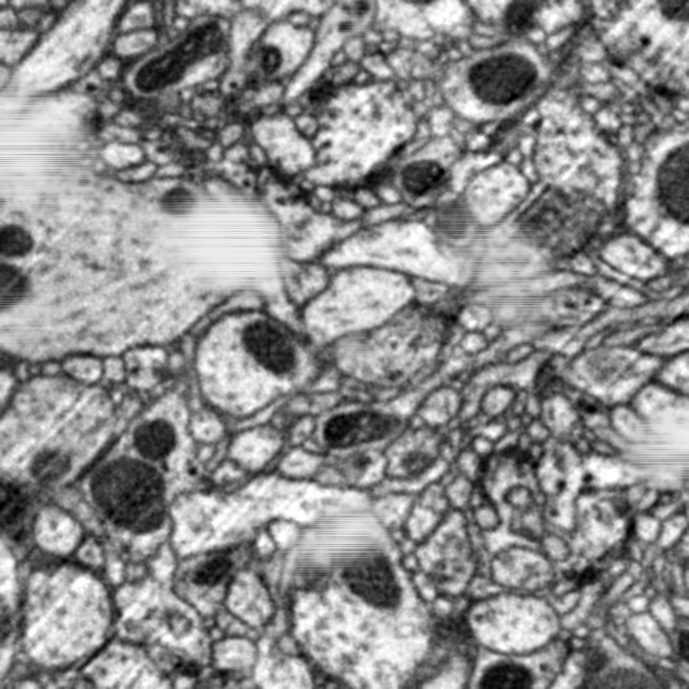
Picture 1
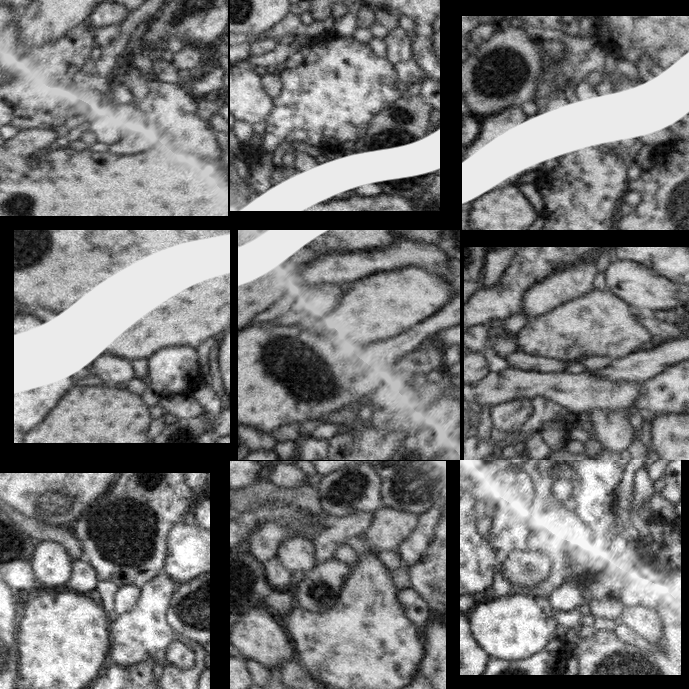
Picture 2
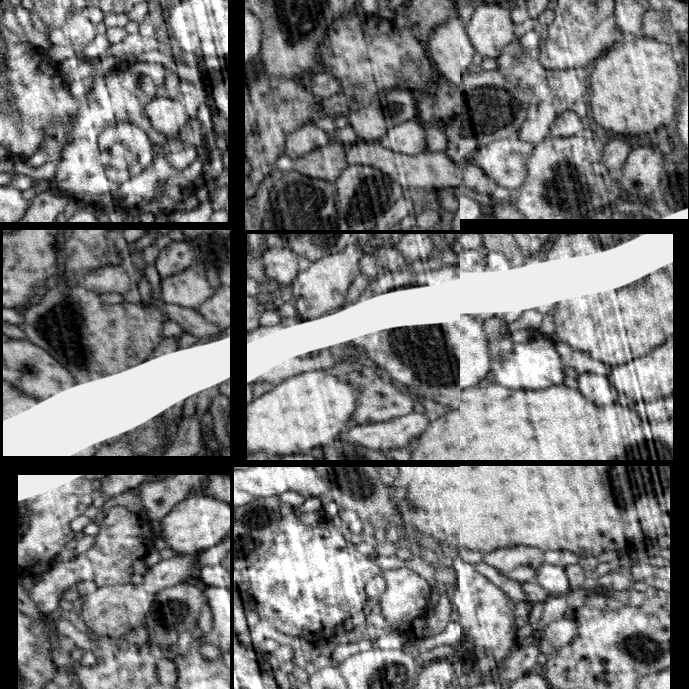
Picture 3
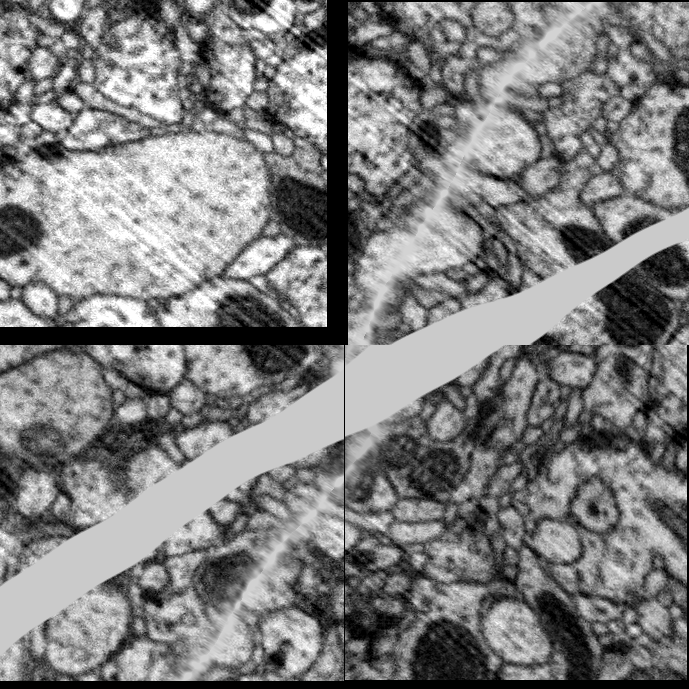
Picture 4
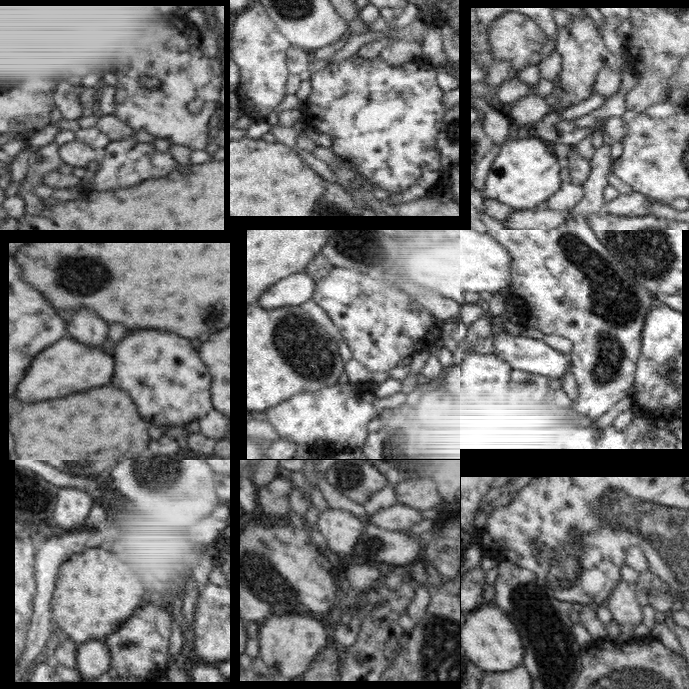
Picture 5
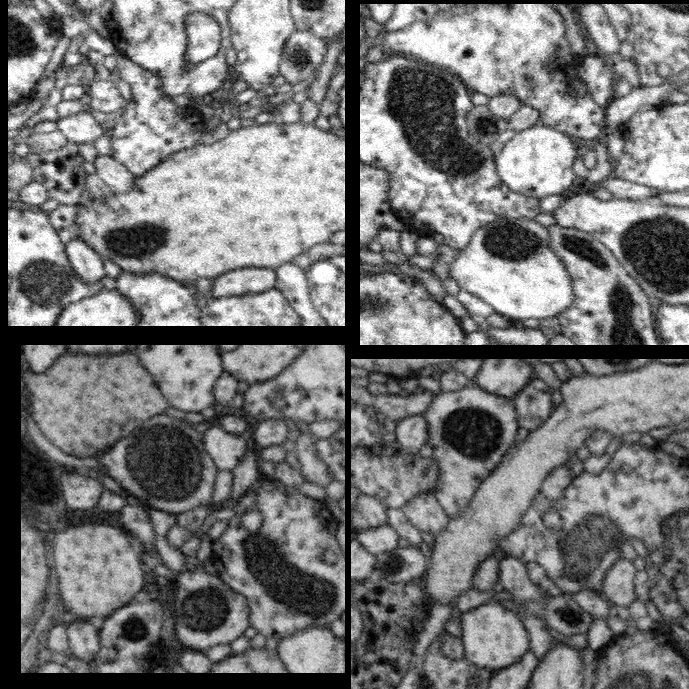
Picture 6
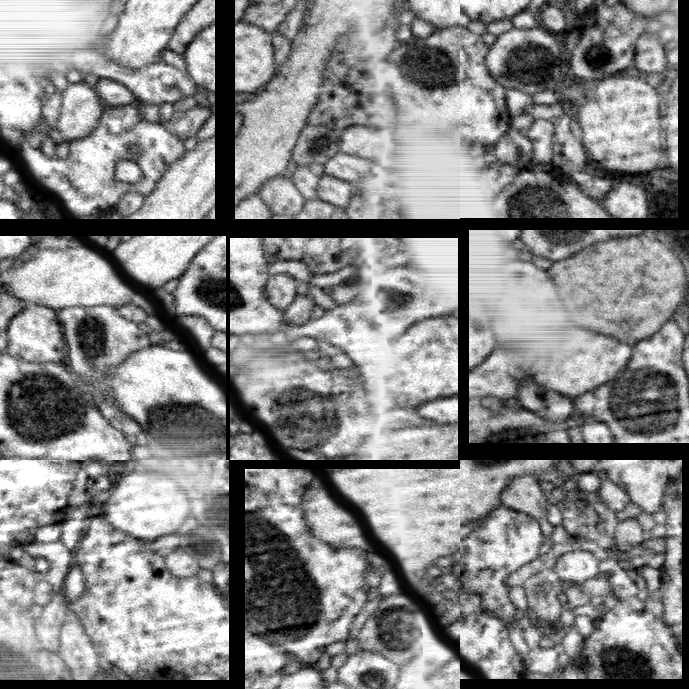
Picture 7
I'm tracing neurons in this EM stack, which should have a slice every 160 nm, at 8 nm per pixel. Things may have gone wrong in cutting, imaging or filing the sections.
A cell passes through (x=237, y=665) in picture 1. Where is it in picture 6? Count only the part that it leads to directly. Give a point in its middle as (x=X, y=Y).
(x=206, y=612)

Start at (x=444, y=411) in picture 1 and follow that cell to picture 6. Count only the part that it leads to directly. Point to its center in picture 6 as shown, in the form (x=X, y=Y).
(x=411, y=432)

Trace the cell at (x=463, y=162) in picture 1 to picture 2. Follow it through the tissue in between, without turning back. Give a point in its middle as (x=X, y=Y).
(x=495, y=128)

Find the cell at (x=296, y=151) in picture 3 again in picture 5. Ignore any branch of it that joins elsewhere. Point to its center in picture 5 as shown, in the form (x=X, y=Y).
(x=398, y=519)

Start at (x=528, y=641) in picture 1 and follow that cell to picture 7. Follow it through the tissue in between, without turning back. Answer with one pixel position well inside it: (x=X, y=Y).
(x=241, y=57)

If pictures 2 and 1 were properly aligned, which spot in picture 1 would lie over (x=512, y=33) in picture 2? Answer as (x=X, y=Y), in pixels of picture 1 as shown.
(x=524, y=40)

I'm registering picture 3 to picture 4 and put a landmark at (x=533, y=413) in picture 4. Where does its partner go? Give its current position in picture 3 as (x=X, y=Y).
(x=179, y=250)

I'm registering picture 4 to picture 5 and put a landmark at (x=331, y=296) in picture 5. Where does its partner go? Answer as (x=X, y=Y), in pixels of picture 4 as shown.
(x=283, y=273)

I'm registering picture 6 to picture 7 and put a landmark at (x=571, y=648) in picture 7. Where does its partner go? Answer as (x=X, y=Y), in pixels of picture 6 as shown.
(x=66, y=47)

